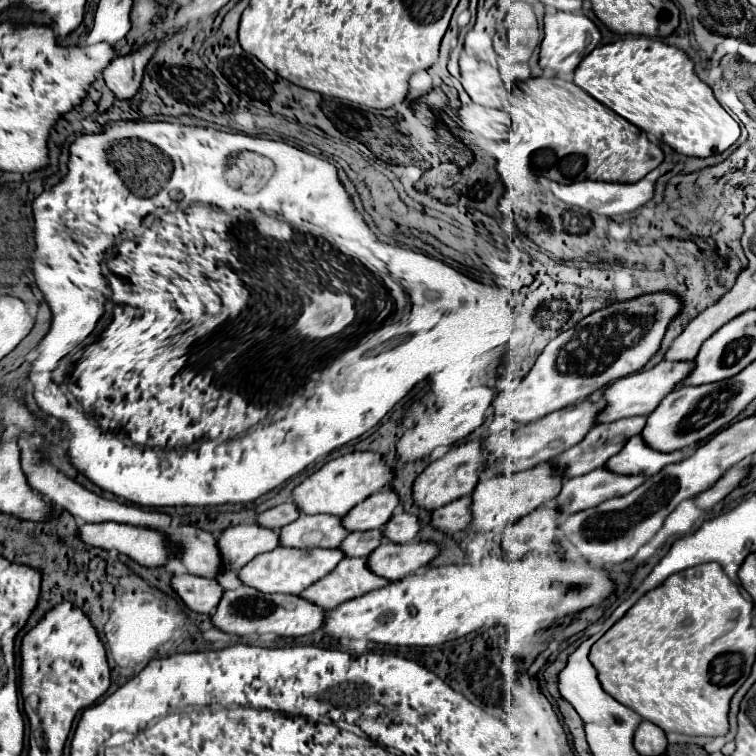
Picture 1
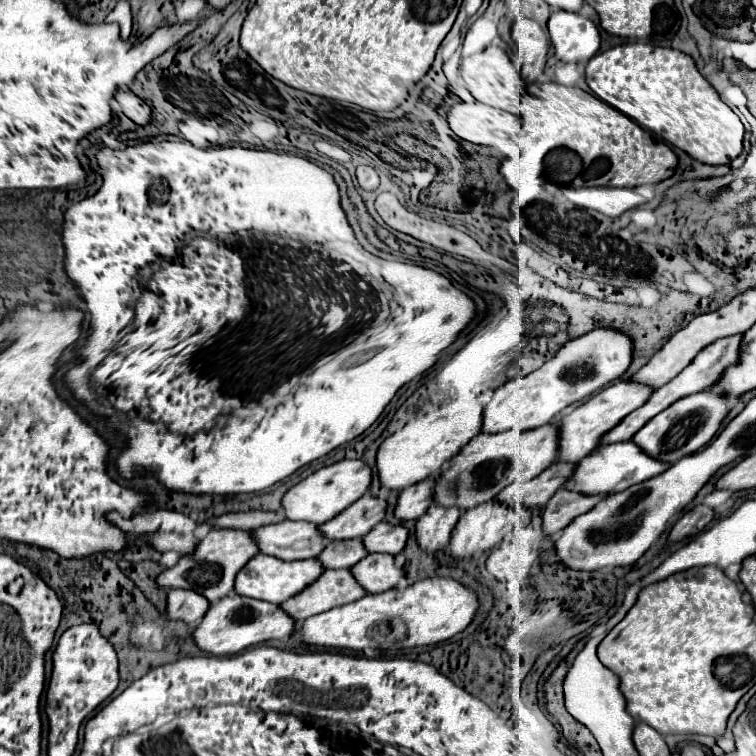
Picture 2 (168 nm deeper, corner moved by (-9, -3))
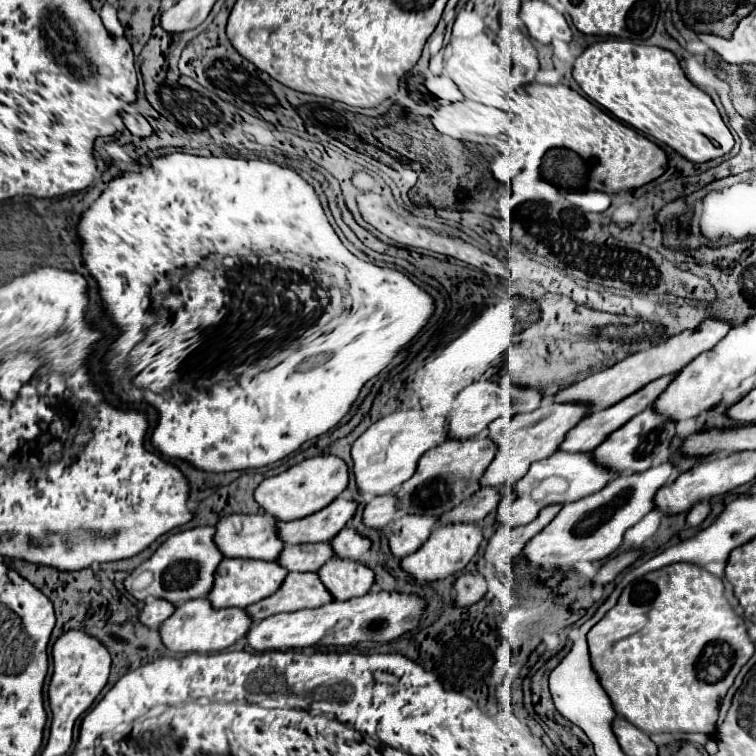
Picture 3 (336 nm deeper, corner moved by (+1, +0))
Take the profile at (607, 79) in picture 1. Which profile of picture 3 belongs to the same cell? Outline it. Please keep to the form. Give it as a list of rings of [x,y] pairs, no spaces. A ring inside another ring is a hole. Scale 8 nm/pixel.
[[[617,39],[601,41],[587,47],[575,59],[573,79],[579,83],[579,87],[589,99],[605,107],[613,117],[631,125],[639,133],[655,137],[657,141],[669,145],[673,151],[677,151],[681,157],[685,157],[691,163],[705,163],[705,161],[723,157],[733,149],[733,135],[723,123],[719,109],[703,89],[699,89],[685,77],[677,57],[667,49],[645,47],[644,44],[617,41]]]

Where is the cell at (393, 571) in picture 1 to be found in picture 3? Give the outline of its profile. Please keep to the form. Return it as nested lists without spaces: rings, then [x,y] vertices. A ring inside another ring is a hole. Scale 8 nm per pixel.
[[[329,559],[317,575],[321,577],[321,583],[329,593],[333,593],[335,601],[347,601],[353,597],[361,597],[369,593],[375,575],[369,567],[365,567],[359,561],[349,559]]]

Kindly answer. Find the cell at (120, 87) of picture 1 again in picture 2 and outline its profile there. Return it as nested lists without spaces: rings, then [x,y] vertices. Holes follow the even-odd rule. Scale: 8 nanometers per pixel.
[[[119,88],[119,92],[115,92],[115,100],[119,102],[123,114],[129,116],[135,124],[145,126],[151,120],[151,108],[129,88]]]

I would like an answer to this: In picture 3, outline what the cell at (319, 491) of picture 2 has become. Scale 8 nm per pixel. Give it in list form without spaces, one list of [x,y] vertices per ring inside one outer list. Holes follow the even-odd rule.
[[[317,455],[289,467],[287,471],[275,477],[263,479],[255,489],[255,501],[275,519],[293,521],[327,507],[337,495],[343,493],[347,483],[349,483],[349,473],[345,461],[341,461],[335,455]]]

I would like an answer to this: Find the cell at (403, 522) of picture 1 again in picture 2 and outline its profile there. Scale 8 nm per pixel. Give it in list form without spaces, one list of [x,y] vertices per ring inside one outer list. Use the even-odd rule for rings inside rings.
[[[381,522],[367,536],[363,536],[363,544],[367,552],[383,552],[397,556],[405,548],[407,538],[409,538],[409,530],[405,526]]]

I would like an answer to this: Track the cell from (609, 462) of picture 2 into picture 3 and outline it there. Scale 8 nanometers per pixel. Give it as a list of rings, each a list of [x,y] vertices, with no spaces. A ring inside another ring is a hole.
[[[553,453],[553,457],[547,457],[545,461],[535,461],[525,477],[521,481],[515,481],[511,485],[505,485],[505,491],[501,495],[501,501],[497,505],[497,521],[507,527],[519,527],[525,523],[531,523],[537,513],[545,505],[553,503],[573,503],[579,501],[607,485],[607,481],[615,479],[617,475],[599,467],[591,453]]]

